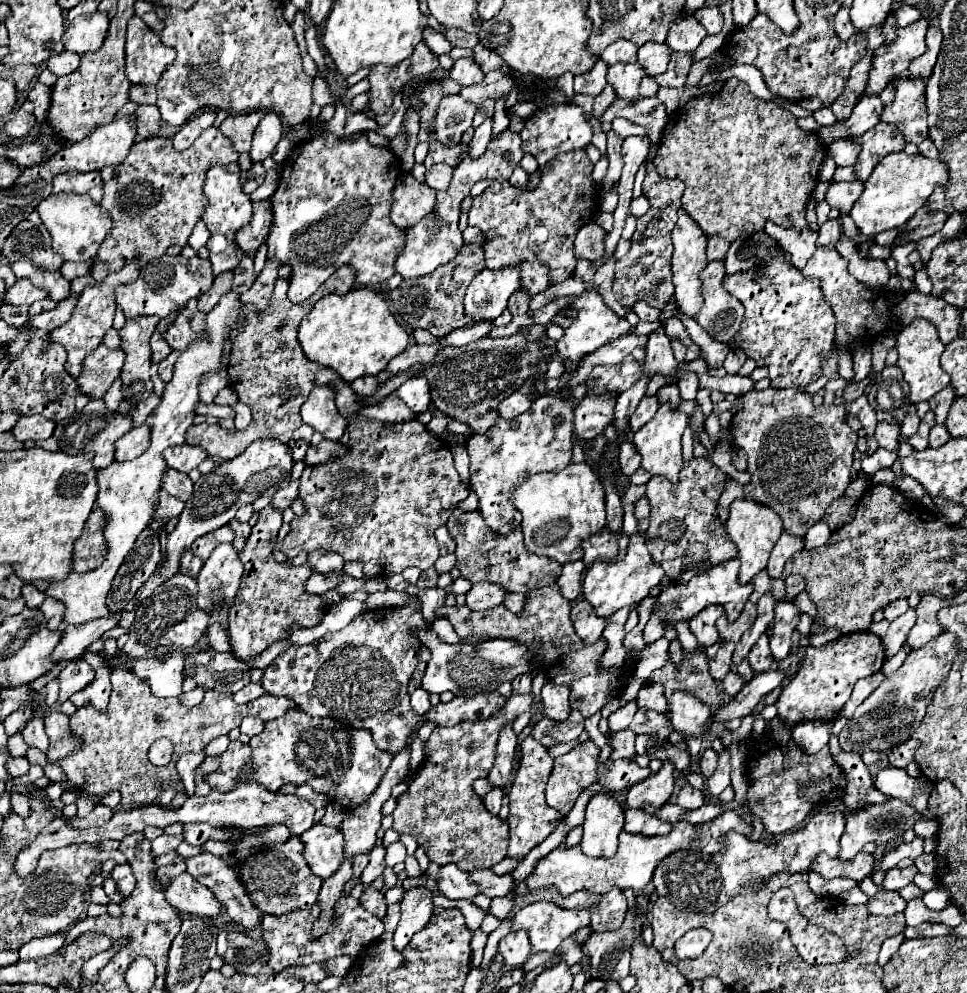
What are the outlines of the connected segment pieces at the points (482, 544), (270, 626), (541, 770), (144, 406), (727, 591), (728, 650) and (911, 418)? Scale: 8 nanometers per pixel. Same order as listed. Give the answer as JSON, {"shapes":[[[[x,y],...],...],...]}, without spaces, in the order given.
{"shapes":[[[[455,508],[447,522],[447,528],[449,528],[449,534],[457,542],[457,550],[455,550],[457,568],[461,572],[461,576],[471,580],[473,584],[481,582],[481,580],[499,582],[509,592],[527,594],[529,590],[553,584],[561,574],[559,562],[553,562],[551,558],[545,558],[545,556],[529,554],[529,550],[525,550],[523,534],[519,528],[509,532],[507,536],[501,536],[485,524],[483,516],[477,510],[465,512],[461,508]]],[[[267,506],[261,510],[257,524],[249,536],[249,542],[239,558],[245,566],[245,578],[241,590],[237,592],[237,602],[229,610],[229,638],[233,654],[241,660],[251,660],[259,656],[267,646],[287,636],[287,628],[297,622],[301,626],[319,626],[325,616],[325,602],[319,594],[309,594],[305,590],[307,578],[313,574],[311,566],[305,562],[293,566],[291,560],[277,562],[273,558],[273,548],[277,542],[277,532],[281,528],[281,510]]],[[[529,736],[523,744],[521,744],[521,758],[519,758],[519,768],[517,768],[517,776],[515,782],[511,786],[509,792],[509,826],[511,826],[511,836],[509,836],[509,858],[515,860],[523,860],[537,844],[541,844],[557,826],[559,822],[565,818],[559,810],[547,806],[545,802],[545,784],[551,776],[553,770],[553,758],[547,754],[547,748],[537,742],[533,736]]],[[[151,392],[149,398],[141,400],[141,402],[133,408],[133,412],[131,412],[131,414],[133,414],[133,420],[137,422],[137,426],[143,424],[145,418],[147,418],[159,404],[161,404],[161,394],[157,394],[157,392]]],[[[731,559],[727,562],[716,566],[711,566],[699,574],[695,574],[687,584],[679,584],[679,582],[671,582],[661,596],[657,598],[655,606],[653,606],[653,614],[649,618],[649,622],[645,624],[645,644],[653,644],[657,640],[657,624],[675,624],[679,620],[691,620],[695,614],[699,614],[703,608],[711,606],[711,604],[721,604],[725,608],[725,614],[729,618],[729,622],[733,622],[735,618],[739,618],[745,602],[749,600],[751,592],[753,592],[753,584],[740,584],[738,581],[738,573],[740,562],[738,559]]],[[[723,642],[721,648],[717,650],[717,654],[709,660],[709,672],[711,672],[711,676],[713,676],[715,682],[721,682],[725,678],[725,674],[729,672],[733,648],[735,648],[733,642]]],[[[911,404],[909,406],[909,412],[907,412],[907,416],[903,418],[903,422],[901,422],[901,436],[903,438],[909,438],[909,436],[913,436],[915,432],[917,432],[917,426],[919,426],[919,422],[921,422],[921,418],[917,416],[917,412],[915,412],[915,406]]]]}

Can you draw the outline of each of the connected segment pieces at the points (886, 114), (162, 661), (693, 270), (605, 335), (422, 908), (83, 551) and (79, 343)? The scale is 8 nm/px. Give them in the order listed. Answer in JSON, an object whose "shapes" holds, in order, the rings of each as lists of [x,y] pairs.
{"shapes":[[[[907,78],[895,84],[893,102],[883,108],[883,122],[899,126],[907,142],[921,144],[927,138],[927,106],[925,80]]],[[[175,650],[167,654],[165,658],[139,658],[133,660],[129,666],[131,670],[149,682],[151,692],[159,698],[169,698],[169,696],[179,696],[181,686],[185,680],[185,652]]],[[[681,208],[679,210],[679,220],[677,226],[673,230],[673,284],[675,284],[675,302],[679,306],[679,310],[687,316],[695,316],[697,310],[701,310],[703,306],[703,298],[701,298],[701,280],[699,280],[699,272],[705,268],[705,264],[709,262],[705,256],[705,248],[707,248],[707,236],[701,230],[701,226],[697,226],[697,222]]],[[[591,290],[591,292],[583,292],[579,298],[575,298],[575,302],[571,304],[573,308],[579,310],[579,316],[577,320],[565,330],[565,336],[557,342],[557,352],[561,358],[565,360],[583,360],[585,356],[589,356],[591,352],[595,352],[597,348],[625,336],[625,334],[631,334],[633,332],[633,326],[625,320],[625,318],[619,318],[617,314],[613,314],[611,308],[607,308],[601,300],[601,296]]],[[[427,888],[407,890],[401,902],[401,920],[395,930],[395,948],[403,950],[411,936],[419,932],[431,918],[433,912],[433,892]]],[[[93,508],[93,512],[89,514],[89,518],[85,522],[85,532],[75,542],[75,550],[73,550],[73,554],[75,554],[73,570],[75,572],[91,572],[91,570],[99,568],[101,562],[105,560],[105,552],[107,552],[107,542],[103,536],[105,524],[107,524],[107,520],[105,520],[105,514],[101,512],[101,508]]],[[[129,262],[127,266],[123,266],[121,272],[117,274],[109,274],[109,278],[105,278],[103,284],[97,284],[97,286],[87,286],[79,300],[77,300],[77,306],[71,314],[71,318],[59,326],[57,330],[49,332],[49,342],[57,342],[61,344],[65,350],[67,350],[67,362],[65,362],[65,370],[77,378],[77,374],[81,372],[81,366],[83,366],[83,360],[89,352],[93,352],[101,342],[103,342],[103,336],[105,332],[113,326],[113,316],[115,316],[115,306],[113,306],[113,294],[115,294],[115,288],[121,286],[121,284],[129,284],[129,282],[135,282],[139,276],[139,268],[137,268],[137,262]]]]}

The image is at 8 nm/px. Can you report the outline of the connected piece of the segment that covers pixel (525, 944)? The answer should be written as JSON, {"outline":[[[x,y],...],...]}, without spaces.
{"outline":[[[517,930],[517,932],[509,932],[501,942],[499,942],[499,952],[505,958],[505,966],[507,968],[521,968],[523,962],[529,958],[531,954],[531,944],[529,944],[529,936],[525,930]]]}

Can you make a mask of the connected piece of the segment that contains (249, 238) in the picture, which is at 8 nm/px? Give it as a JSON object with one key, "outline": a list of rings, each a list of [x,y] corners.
{"outline":[[[261,200],[253,204],[251,220],[237,232],[235,242],[245,252],[255,256],[259,246],[267,240],[273,224],[273,204],[271,200]]]}

